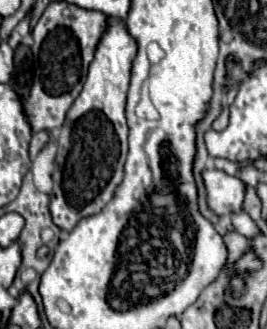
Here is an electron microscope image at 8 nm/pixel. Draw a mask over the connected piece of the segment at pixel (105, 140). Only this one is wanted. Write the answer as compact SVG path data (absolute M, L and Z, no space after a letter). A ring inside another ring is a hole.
M108 16L106 30L88 68L84 88L66 112L66 120L58 136L50 212L54 224L64 232L70 232L82 218L98 214L112 200L116 186L122 182L124 160L128 154L128 124L124 110L130 86L130 68L136 52L138 44L130 38L124 20Z

